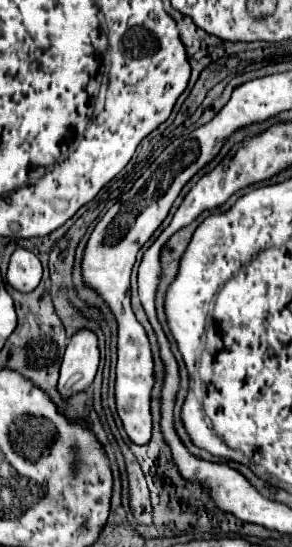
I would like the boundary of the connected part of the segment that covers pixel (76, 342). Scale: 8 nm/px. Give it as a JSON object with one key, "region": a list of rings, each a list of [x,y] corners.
{"region":[[[81,328],[71,336],[67,344],[67,350],[61,362],[59,392],[65,398],[69,398],[75,392],[91,386],[97,366],[99,366],[97,334],[89,328]]]}

